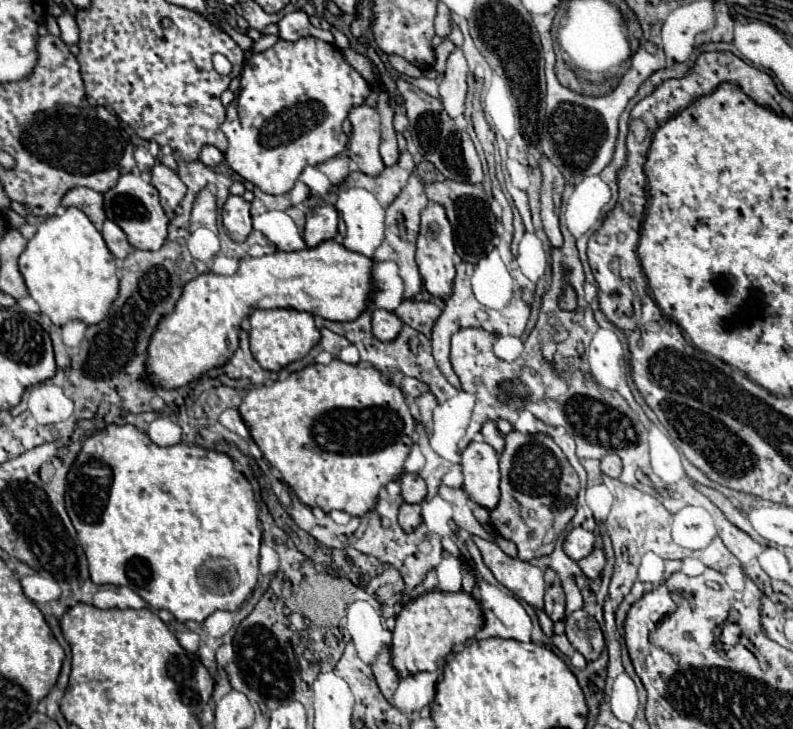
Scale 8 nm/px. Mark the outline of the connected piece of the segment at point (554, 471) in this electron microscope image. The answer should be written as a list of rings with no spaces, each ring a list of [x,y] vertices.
[[[517,430],[505,436],[505,452],[499,458],[499,466],[501,466],[501,502],[497,510],[491,512],[491,526],[503,538],[515,542],[519,558],[525,562],[551,554],[557,538],[563,534],[563,530],[575,516],[579,492],[579,478],[575,470],[567,462],[561,448],[547,434],[521,434]]]

